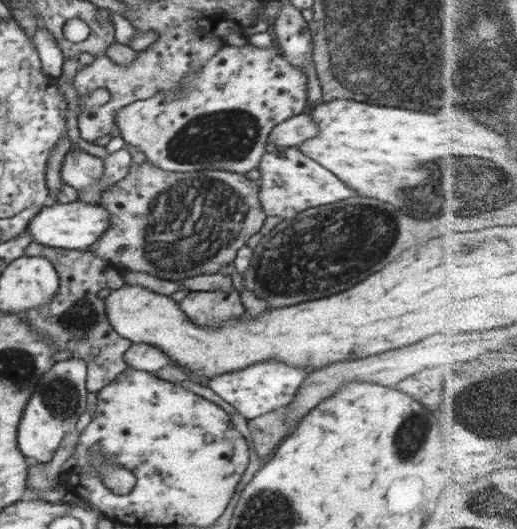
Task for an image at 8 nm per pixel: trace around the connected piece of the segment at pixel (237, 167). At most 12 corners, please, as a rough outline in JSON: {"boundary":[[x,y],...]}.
{"boundary":[[225,45],[115,115],[169,172],[257,168],[307,76],[273,46]]}

